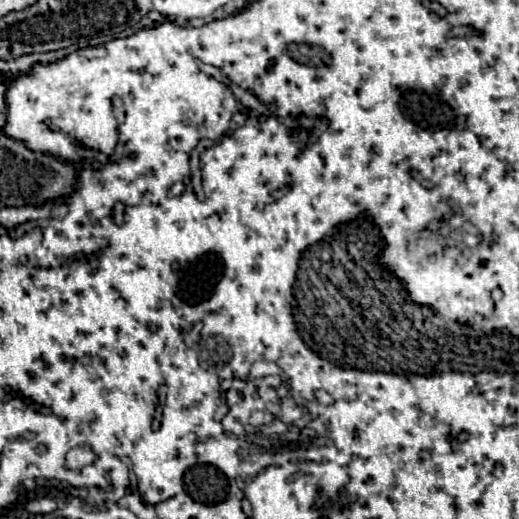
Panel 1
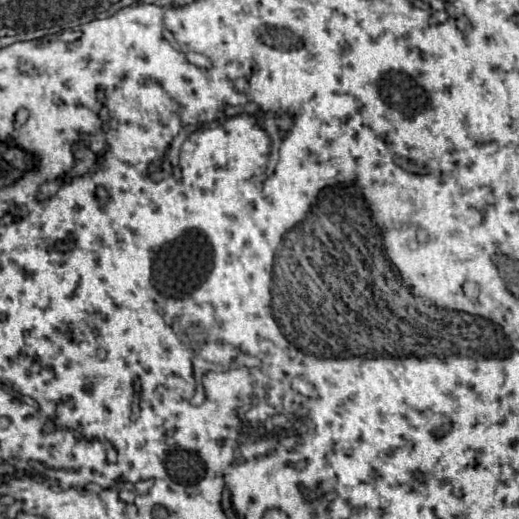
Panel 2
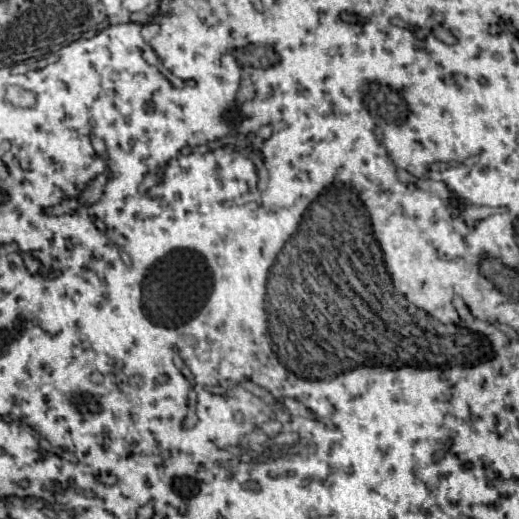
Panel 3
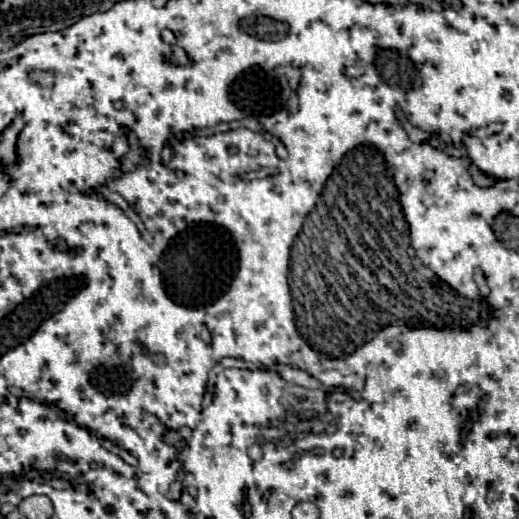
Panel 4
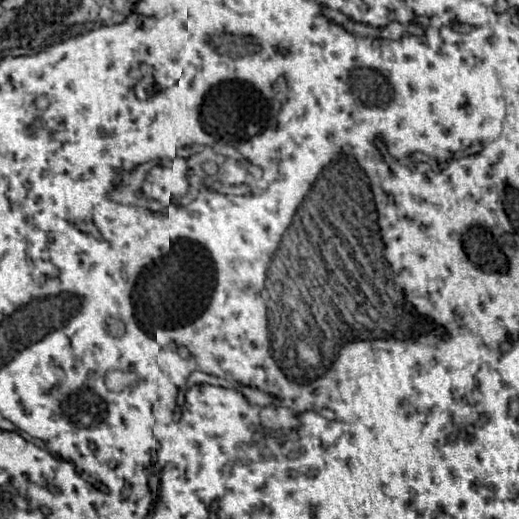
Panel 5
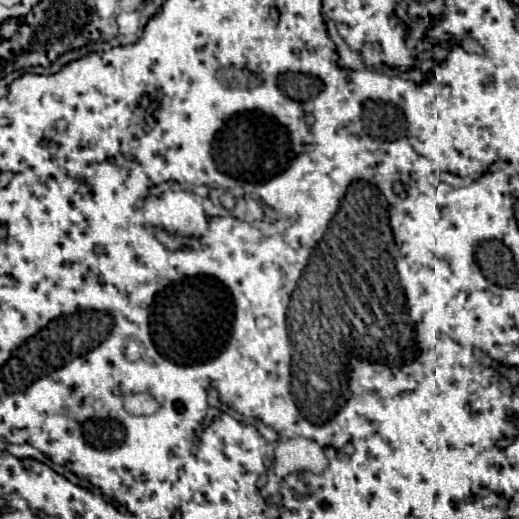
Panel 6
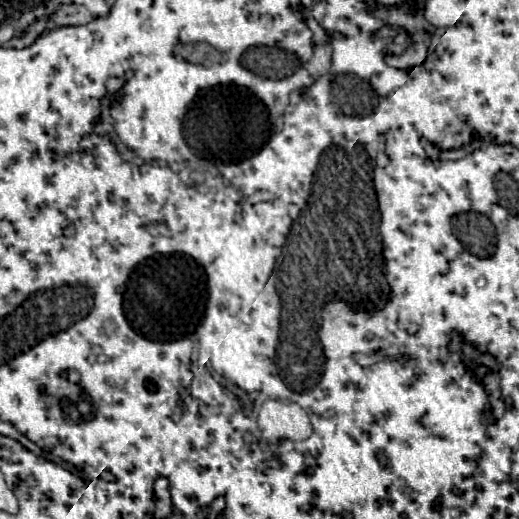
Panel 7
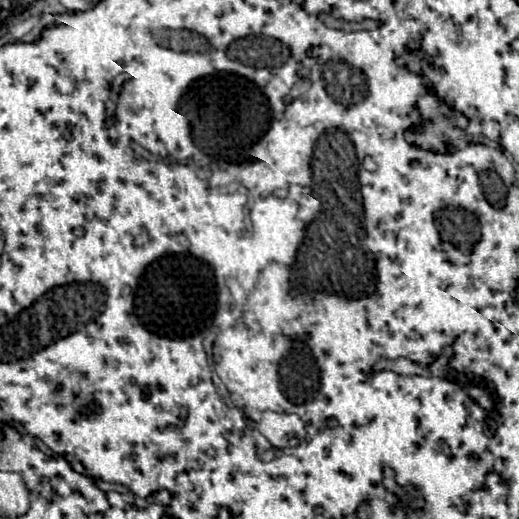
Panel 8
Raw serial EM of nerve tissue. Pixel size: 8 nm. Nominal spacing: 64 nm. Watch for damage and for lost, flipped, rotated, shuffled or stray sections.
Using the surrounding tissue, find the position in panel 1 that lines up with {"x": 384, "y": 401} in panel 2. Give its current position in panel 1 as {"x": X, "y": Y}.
{"x": 402, "y": 414}

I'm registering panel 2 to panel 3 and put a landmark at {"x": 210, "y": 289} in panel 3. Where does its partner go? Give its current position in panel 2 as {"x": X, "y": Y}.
{"x": 215, "y": 267}

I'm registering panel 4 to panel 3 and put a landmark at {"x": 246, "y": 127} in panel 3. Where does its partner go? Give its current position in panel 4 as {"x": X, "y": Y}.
{"x": 267, "y": 102}

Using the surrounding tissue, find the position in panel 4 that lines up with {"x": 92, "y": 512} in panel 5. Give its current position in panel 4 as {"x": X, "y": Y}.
{"x": 120, "y": 484}

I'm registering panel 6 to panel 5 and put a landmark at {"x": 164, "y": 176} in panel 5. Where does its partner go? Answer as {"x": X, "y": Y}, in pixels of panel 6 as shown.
{"x": 184, "y": 199}

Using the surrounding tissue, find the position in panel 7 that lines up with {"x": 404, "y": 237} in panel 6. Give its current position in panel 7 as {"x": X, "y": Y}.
{"x": 389, "y": 202}

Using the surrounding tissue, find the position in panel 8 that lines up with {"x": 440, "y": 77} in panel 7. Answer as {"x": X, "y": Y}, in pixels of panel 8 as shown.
{"x": 428, "y": 79}

